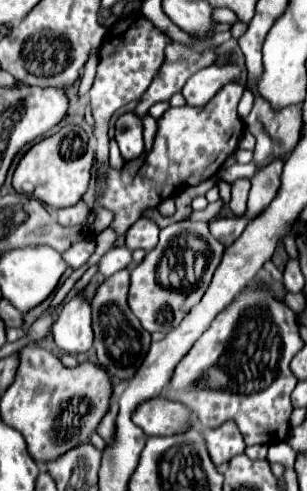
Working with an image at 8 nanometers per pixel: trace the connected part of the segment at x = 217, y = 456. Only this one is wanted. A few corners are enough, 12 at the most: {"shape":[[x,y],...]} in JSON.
{"shape":[[228,421],[218,429],[202,429],[214,465],[244,453],[246,443]]}

